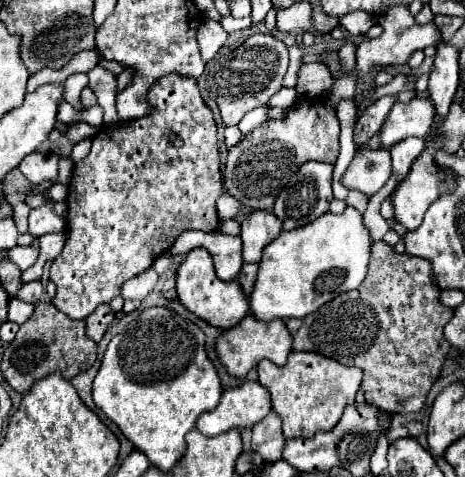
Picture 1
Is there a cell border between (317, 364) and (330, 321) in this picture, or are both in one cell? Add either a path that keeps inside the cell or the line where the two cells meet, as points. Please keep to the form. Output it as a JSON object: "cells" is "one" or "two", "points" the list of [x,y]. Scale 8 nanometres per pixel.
{"cells":"two","points":[[293,351],[319,353],[319,355],[335,359],[336,362],[342,363],[347,367],[359,367],[364,373],[361,386]]}

